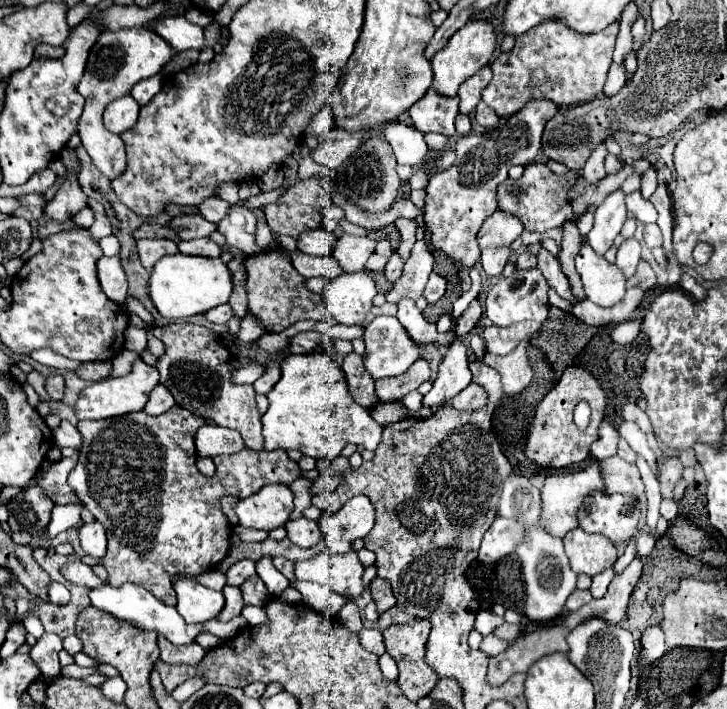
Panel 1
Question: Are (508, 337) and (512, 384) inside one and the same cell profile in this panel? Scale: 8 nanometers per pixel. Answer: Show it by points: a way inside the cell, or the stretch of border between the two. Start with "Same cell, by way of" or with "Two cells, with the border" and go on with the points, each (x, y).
Two cells, with the border (486, 353), (496, 354), (497, 356), (506, 356), (507, 354), (513, 352), (513, 350), (516, 350), (517, 346), (520, 345), (522, 341), (530, 339)

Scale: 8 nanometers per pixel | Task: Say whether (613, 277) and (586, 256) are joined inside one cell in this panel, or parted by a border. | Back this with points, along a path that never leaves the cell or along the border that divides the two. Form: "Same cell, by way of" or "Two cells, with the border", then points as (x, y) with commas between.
Same cell, by way of (596, 272)

